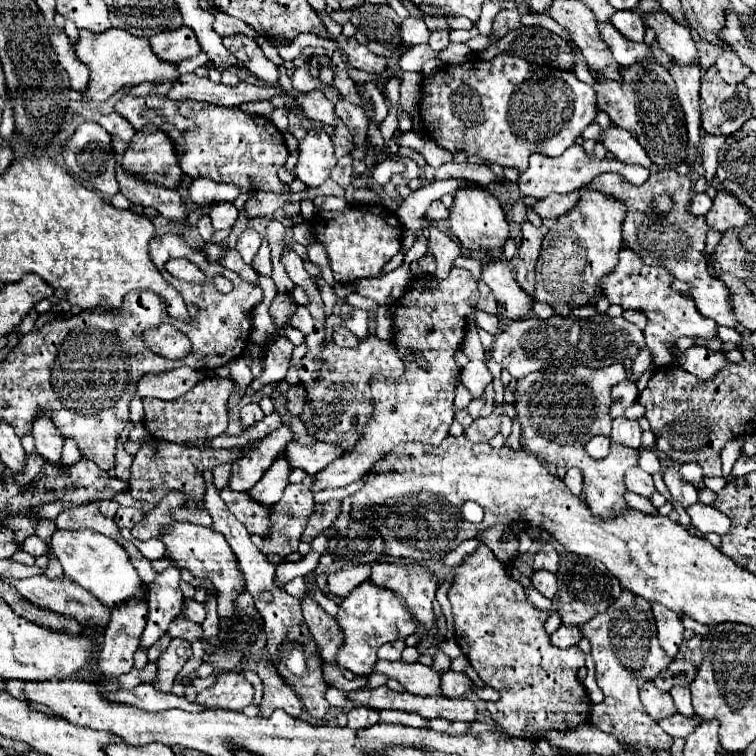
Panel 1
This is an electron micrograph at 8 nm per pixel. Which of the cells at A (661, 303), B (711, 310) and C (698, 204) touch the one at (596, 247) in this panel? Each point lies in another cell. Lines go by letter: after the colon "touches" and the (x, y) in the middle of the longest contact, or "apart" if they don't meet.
A: touches (606, 274)
B: touches (618, 198)
C: apart

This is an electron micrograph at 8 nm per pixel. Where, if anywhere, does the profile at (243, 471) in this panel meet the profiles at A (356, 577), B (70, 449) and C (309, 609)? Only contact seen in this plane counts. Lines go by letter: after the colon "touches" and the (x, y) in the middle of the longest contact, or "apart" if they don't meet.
A: apart
B: apart
C: apart

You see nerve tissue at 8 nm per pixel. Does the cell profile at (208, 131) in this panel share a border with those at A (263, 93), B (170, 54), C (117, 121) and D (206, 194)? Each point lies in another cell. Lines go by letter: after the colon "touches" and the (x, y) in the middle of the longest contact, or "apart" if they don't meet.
A: touches (201, 101)
B: apart
C: touches (126, 119)
D: touches (219, 182)

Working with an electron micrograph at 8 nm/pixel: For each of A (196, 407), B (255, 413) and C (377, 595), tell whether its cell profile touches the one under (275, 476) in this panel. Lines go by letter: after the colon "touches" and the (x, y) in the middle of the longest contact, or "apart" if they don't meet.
A: apart
B: apart
C: apart

